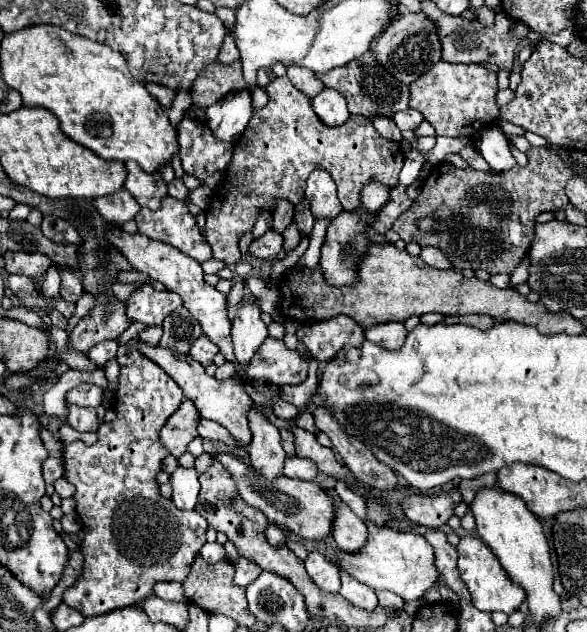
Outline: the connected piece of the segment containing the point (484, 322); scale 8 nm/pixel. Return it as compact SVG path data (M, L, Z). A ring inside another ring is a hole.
M446 316L444 324L468 324L478 330L490 330L494 326L494 320L490 316Z

